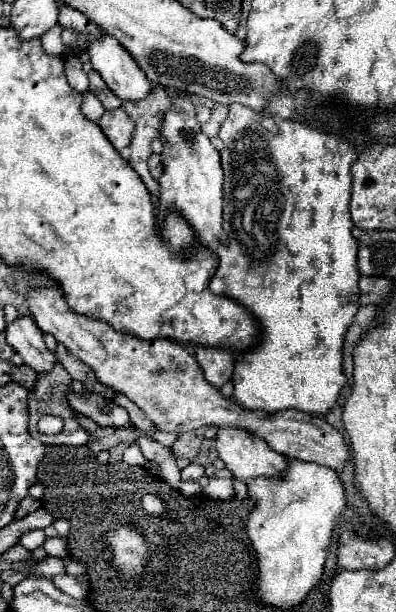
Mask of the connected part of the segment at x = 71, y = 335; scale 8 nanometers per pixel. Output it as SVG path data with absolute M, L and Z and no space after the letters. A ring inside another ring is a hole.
M32 288L26 302L42 332L52 334L66 346L70 354L86 362L102 384L126 394L146 414L146 418L154 422L160 432L182 434L192 432L204 424L236 426L258 434L276 452L290 458L316 462L334 470L342 470L350 460L350 450L344 436L324 418L314 418L312 414L298 410L282 410L266 416L262 412L244 410L242 406L220 396L220 392L210 386L210 382L206 382L202 368L192 358L192 354L188 354L186 348L176 340L142 340L138 336L116 332L102 320L88 318L70 310L60 288Z

